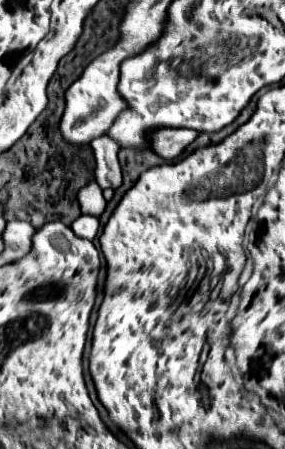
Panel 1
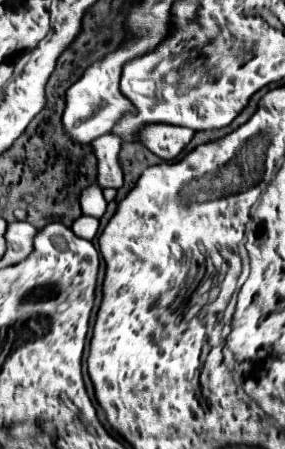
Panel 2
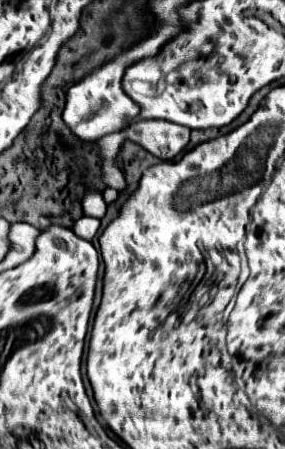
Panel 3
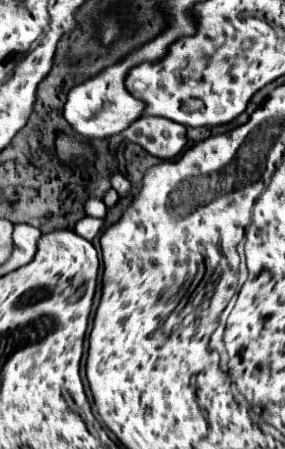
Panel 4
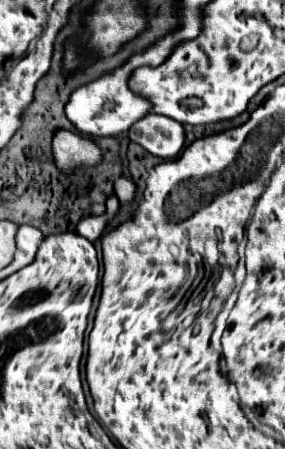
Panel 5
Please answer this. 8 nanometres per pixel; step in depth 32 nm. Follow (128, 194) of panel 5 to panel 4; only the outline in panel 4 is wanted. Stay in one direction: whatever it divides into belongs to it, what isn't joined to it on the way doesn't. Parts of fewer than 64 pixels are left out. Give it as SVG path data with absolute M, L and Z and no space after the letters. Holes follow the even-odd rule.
M114 174L114 176L112 176L112 188L118 192L120 198L126 198L126 196L130 194L130 188L132 188L132 186L130 186L130 182L128 182L122 174Z

